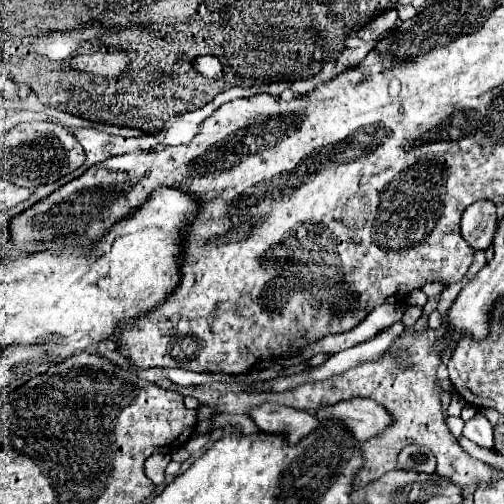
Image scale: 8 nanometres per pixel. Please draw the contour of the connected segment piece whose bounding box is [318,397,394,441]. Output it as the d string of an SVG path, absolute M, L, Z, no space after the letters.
M350 399L340 401L332 407L322 407L318 411L318 421L340 421L348 427L348 431L358 441L372 439L374 435L386 431L390 423L394 423L394 417L372 399Z

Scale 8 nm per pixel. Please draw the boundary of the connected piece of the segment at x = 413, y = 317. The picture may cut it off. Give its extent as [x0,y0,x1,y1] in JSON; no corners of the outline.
[402,305,422,329]

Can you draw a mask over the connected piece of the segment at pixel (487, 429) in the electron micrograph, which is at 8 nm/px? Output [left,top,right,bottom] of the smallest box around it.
[464,415,494,447]

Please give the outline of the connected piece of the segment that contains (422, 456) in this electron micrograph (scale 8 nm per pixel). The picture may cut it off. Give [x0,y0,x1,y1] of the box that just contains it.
[398,445,436,473]

